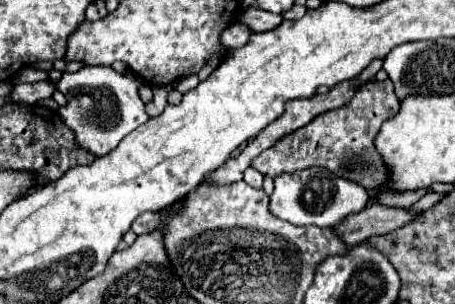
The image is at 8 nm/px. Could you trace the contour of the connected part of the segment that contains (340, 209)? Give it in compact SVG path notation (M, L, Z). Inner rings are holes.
M315 166L315 168L301 170L301 172L279 174L275 178L275 190L271 194L271 212L277 218L283 218L299 226L315 224L315 226L325 228L325 226L337 226L349 214L361 212L367 200L369 200L369 194L363 186L347 178L339 178L321 166Z

